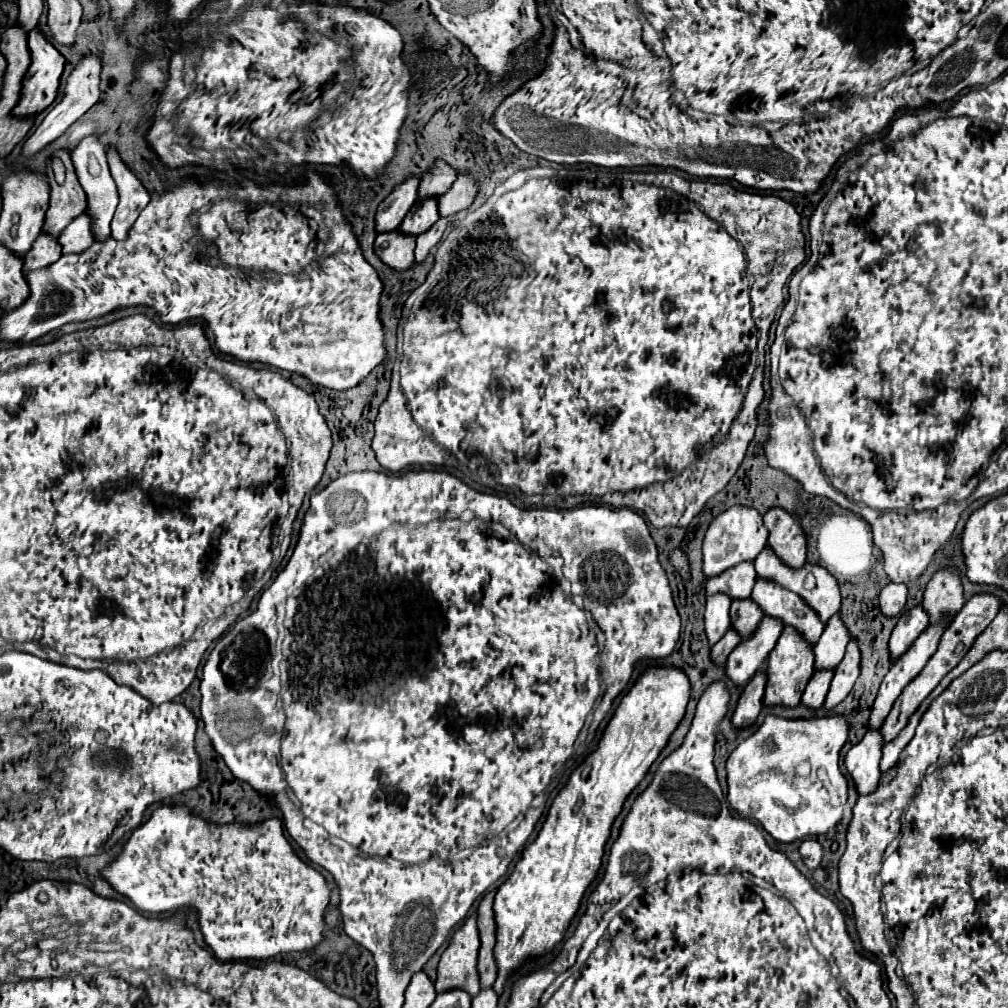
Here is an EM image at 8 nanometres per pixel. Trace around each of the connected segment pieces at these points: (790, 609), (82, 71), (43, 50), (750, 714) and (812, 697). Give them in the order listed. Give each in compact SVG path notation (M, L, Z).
M756 582L750 596L764 616L778 618L784 626L792 626L808 644L816 644L824 626L816 620L816 614L796 598L790 590L780 590L780 586L772 586L772 582Z
M90 54L88 58L82 58L82 60L80 60L80 64L76 66L76 70L74 70L74 72L70 74L70 78L68 78L66 94L64 94L62 102L60 102L58 106L54 106L54 108L46 114L46 118L44 118L42 124L36 128L36 132L24 142L24 148L22 148L22 154L24 154L24 156L34 156L34 154L38 154L40 150L44 150L48 144L52 144L56 138L60 138L86 110L90 110L90 108L98 102L98 98L100 98L100 88L98 88L100 70L102 70L102 66L100 66L100 58L98 58L98 56Z
M38 28L32 30L32 34L28 34L28 48L30 48L32 62L28 66L28 72L24 74L24 80L22 80L20 100L18 100L16 108L12 108L12 112L10 112L12 116L18 116L18 118L36 116L54 102L56 92L58 92L58 80L60 80L60 74L64 70L62 54L48 42L48 38Z
M758 672L742 690L742 696L738 700L738 706L732 714L732 726L734 728L750 728L760 710L762 710L762 696L764 696L764 684L766 684L766 676L762 672Z
M824 670L816 672L802 694L802 704L810 710L818 710L824 704L824 698L828 694L830 680L832 680L832 672L824 672Z

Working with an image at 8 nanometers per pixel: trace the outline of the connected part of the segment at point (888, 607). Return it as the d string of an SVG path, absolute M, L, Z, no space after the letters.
M890 582L880 592L880 612L886 618L898 616L902 612L904 604L906 604L906 594L908 594L908 588L906 586L896 586L894 582Z

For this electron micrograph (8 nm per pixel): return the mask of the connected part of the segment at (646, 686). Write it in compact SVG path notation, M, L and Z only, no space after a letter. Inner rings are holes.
M648 668L630 688L630 692L622 698L618 710L614 712L612 720L608 722L604 736L598 742L598 748L592 756L580 764L568 784L560 790L558 798L552 802L548 810L548 818L542 824L536 840L528 844L522 852L522 858L514 866L510 878L498 888L494 896L494 922L496 922L496 946L494 958L498 968L498 978L494 982L494 992L500 996L504 992L504 982L516 972L524 962L540 958L556 948L556 944L564 938L572 918L576 916L582 896L586 888L598 878L604 846L610 838L612 824L616 816L622 812L626 798L632 790L646 778L650 766L660 756L664 746L668 744L672 732L678 728L680 720L684 718L686 704L690 698L690 682L686 674L678 668Z

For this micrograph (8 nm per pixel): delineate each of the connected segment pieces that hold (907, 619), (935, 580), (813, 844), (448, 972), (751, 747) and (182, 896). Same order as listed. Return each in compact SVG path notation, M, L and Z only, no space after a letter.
M920 606L906 612L906 616L900 616L888 642L890 660L896 662L926 628L928 628L928 618L924 618L924 610L920 610Z
M940 570L932 576L926 586L922 608L930 616L930 624L938 624L940 620L952 622L956 614L964 606L962 584L956 570Z
M804 840L800 844L800 854L802 854L802 860L804 860L806 868L814 870L822 860L822 846L816 840Z
M476 914L468 916L460 930L452 936L448 948L444 950L440 964L438 964L438 978L436 978L436 992L448 990L464 990L470 998L478 996L480 980L478 980L478 930L476 930Z
M768 716L754 736L728 758L728 800L738 814L758 820L778 842L820 836L842 818L848 784L838 768L840 748L848 740L842 716L812 720L782 720Z
M162 806L152 818L138 826L126 842L118 860L104 868L104 878L134 902L142 912L162 914L190 908L198 912L206 944L220 960L262 960L282 952L300 952L322 942L324 906L330 890L320 872L304 864L288 844L278 818L262 824L208 826L202 818L192 816L184 806Z

